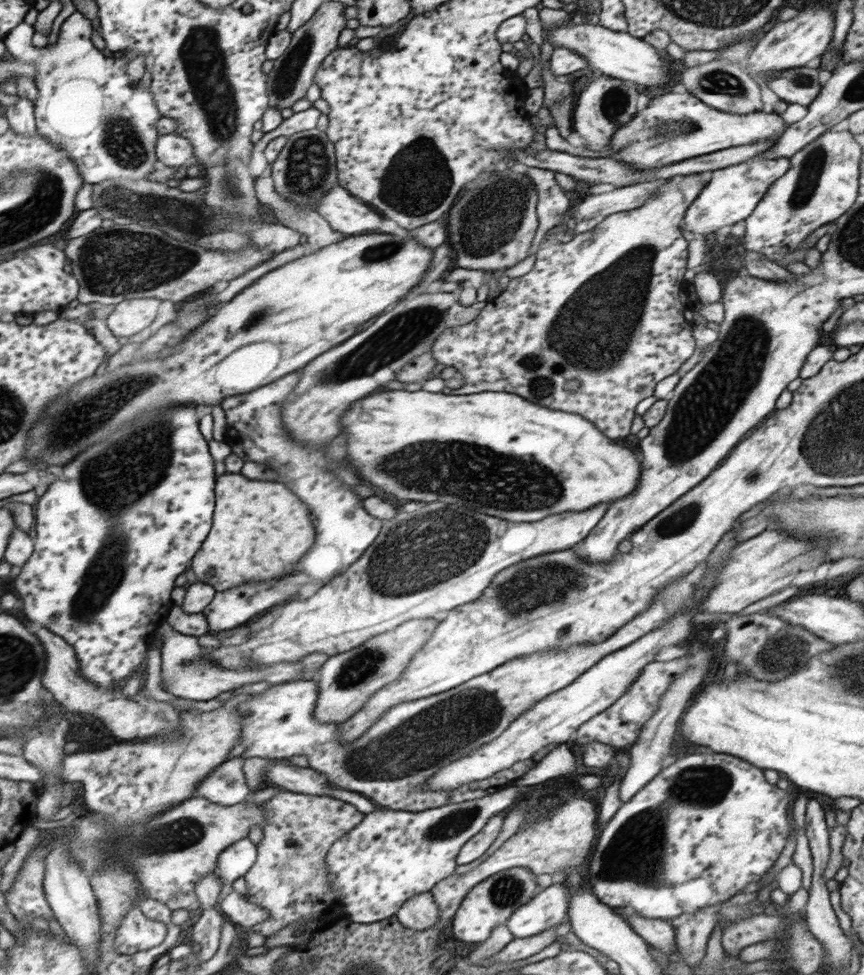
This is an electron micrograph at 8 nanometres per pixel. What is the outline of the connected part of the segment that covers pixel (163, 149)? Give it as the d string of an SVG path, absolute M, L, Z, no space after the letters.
M178 132L162 135L158 141L157 155L160 161L168 166L189 165L196 158L196 148L190 138Z

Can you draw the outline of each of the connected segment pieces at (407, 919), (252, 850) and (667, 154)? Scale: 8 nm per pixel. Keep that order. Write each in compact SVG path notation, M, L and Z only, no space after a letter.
M430 891L421 892L402 904L401 910L396 915L404 926L420 931L434 927L434 923L440 917L436 911L437 908L438 904L433 899L432 893Z
M250 837L244 838L226 849L218 858L220 876L223 878L224 890L220 902L234 890L232 884L238 878L245 877L258 862L259 846Z
M670 91L652 99L645 110L639 111L638 115L630 120L630 123L624 124L618 128L617 132L614 132L610 147L617 150L617 153L609 157L630 163L642 172L654 171L658 167L680 163L686 159L693 159L695 156L709 155L711 152L721 151L725 148L746 146L746 144L757 143L760 140L777 138L784 132L784 128L786 128L786 122L774 112L771 114L763 111L752 114L723 112L721 109L706 105L704 101L688 91L684 93Z

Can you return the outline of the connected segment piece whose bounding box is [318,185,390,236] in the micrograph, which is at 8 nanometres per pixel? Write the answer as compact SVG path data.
M342 185L326 194L318 212L330 222L334 230L348 236L360 236L390 232L386 218L358 200L349 189Z

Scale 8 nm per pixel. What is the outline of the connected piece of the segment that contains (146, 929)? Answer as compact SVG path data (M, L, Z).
M140 903L130 911L127 920L118 931L117 949L122 953L136 954L160 946L170 934L169 925L160 920L152 920L142 912Z

